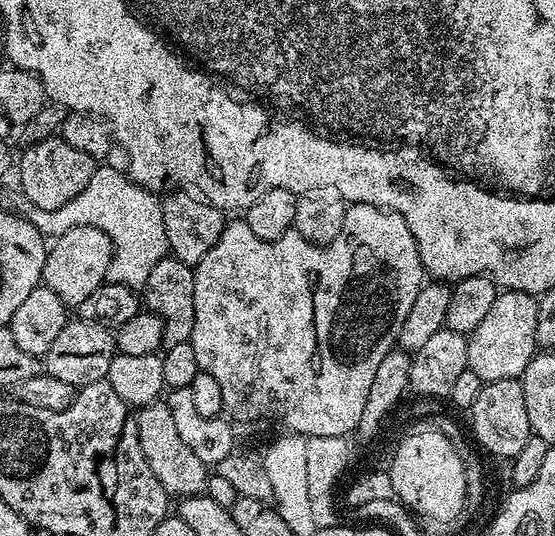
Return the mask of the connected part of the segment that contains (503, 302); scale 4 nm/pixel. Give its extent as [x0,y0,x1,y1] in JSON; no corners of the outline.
[467,291,538,382]

